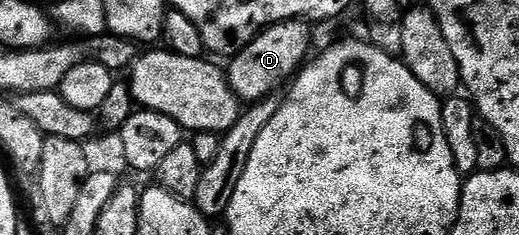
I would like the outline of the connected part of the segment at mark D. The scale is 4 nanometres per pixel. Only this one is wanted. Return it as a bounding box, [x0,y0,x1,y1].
[227,19,310,105]

